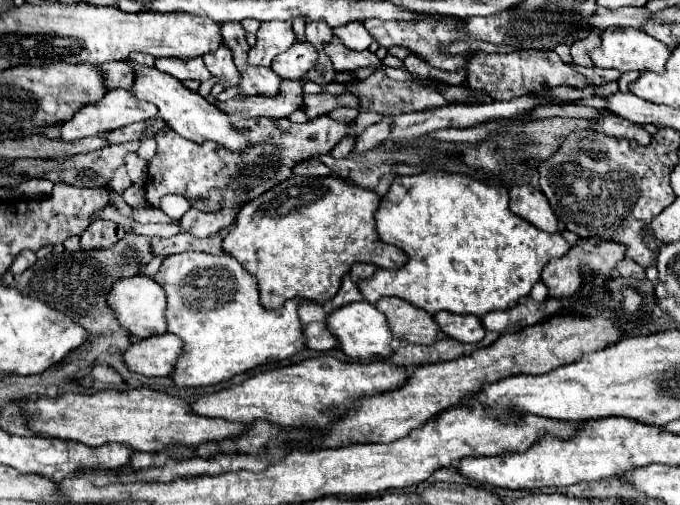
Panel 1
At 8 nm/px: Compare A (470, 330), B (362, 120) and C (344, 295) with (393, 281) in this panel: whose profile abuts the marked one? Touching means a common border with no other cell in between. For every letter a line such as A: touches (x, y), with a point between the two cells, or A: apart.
A: touches (457, 313)
B: apart
C: touches (360, 291)

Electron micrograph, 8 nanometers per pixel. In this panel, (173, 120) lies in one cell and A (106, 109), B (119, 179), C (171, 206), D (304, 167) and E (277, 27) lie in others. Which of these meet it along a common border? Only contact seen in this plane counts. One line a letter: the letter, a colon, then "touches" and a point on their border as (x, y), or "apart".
A: touches (145, 100)
B: apart
C: apart
D: apart
E: apart

